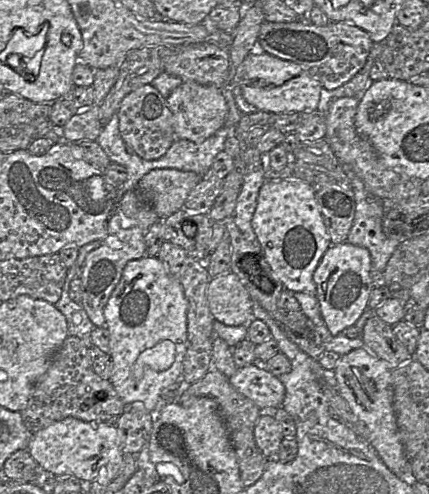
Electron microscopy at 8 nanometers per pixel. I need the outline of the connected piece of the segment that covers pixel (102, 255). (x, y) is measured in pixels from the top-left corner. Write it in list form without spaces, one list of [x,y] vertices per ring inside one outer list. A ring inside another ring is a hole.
[[[119,202],[119,209],[117,209],[116,211],[112,211],[112,215],[109,218],[107,226],[107,234],[105,238],[102,240],[102,245],[87,255],[82,271],[80,272],[80,278],[83,282],[83,298],[81,305],[85,309],[91,322],[96,327],[106,326],[106,320],[104,317],[104,308],[112,292],[120,282],[126,264],[131,260],[140,259],[145,255],[147,255],[145,232],[146,231],[143,230],[141,227],[139,227],[135,223],[135,221],[129,219],[120,211],[120,202]]]

